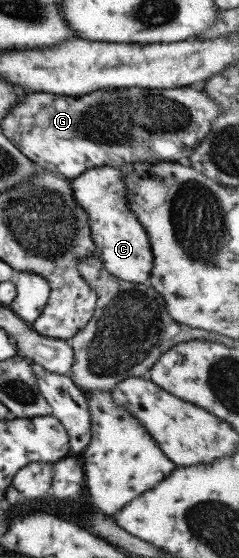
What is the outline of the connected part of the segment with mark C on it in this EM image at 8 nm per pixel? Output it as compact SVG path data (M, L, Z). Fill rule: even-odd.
M100 165L77 175L72 181L72 197L84 210L94 244L94 258L114 277L128 283L147 284L152 269L153 255L148 236L142 224L127 205L127 192L121 171L116 167Z

